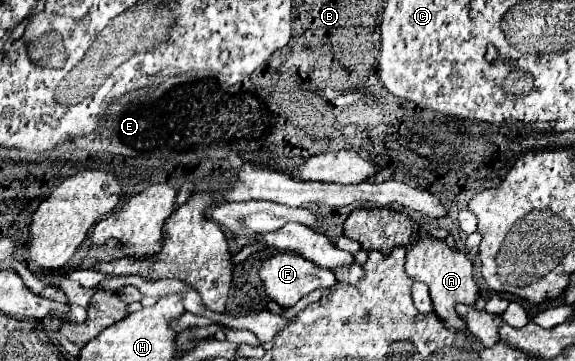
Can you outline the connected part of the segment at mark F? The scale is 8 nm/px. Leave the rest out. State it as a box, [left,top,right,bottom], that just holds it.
[260,254,334,306]

